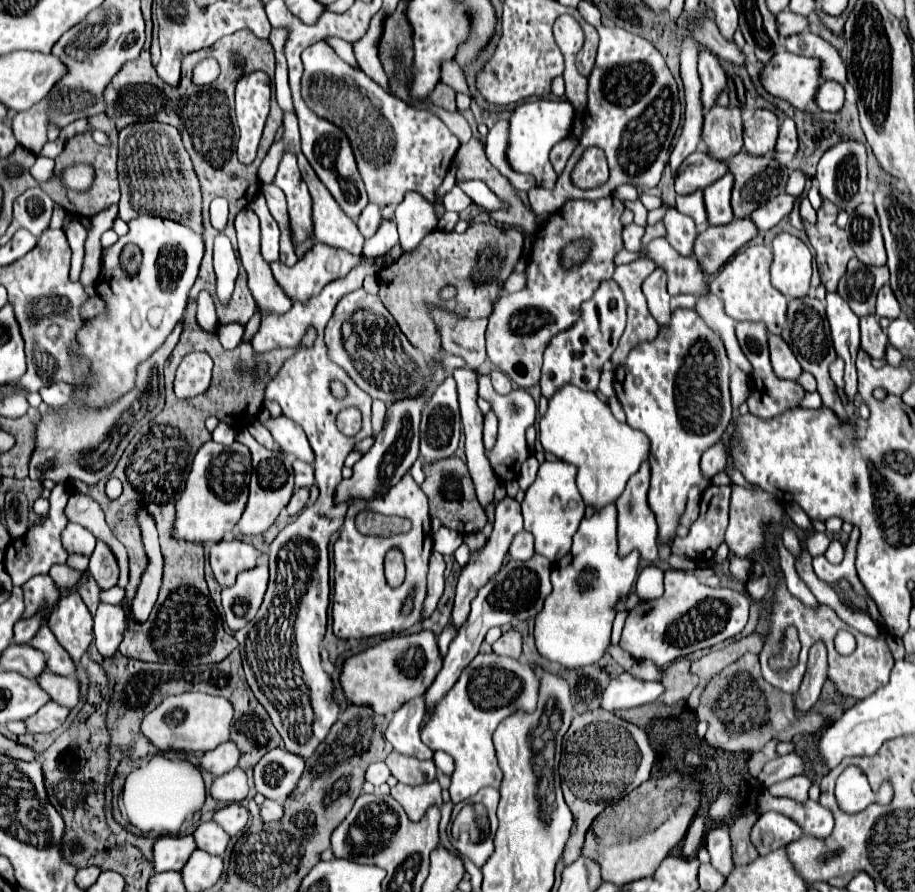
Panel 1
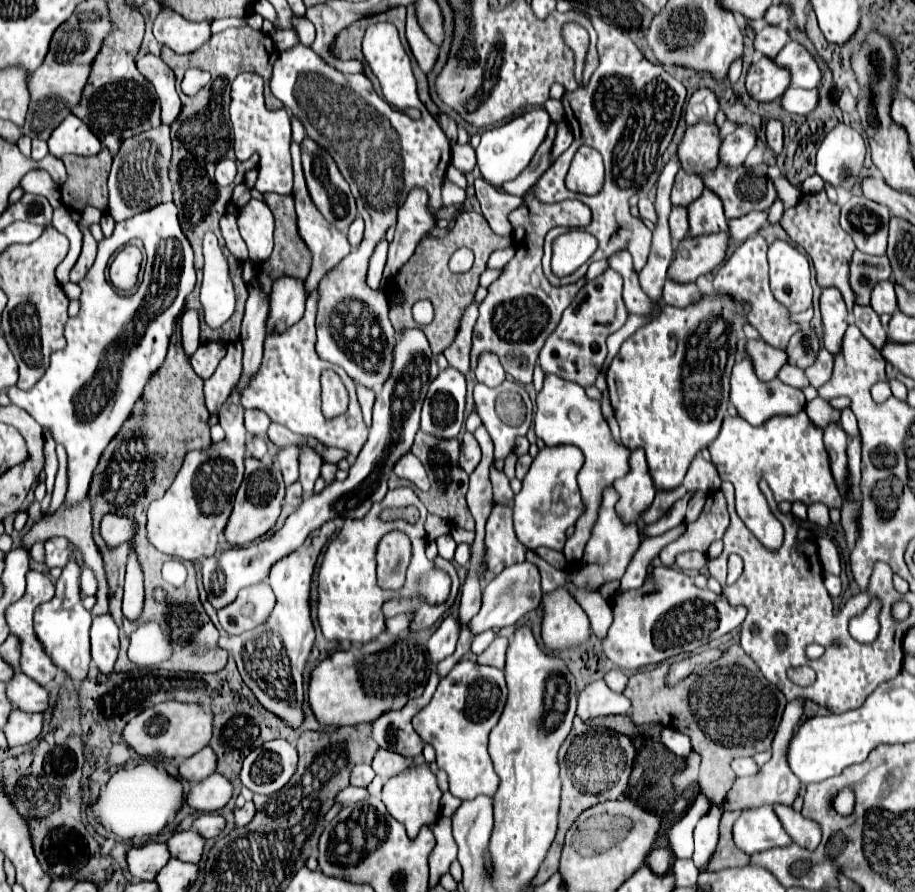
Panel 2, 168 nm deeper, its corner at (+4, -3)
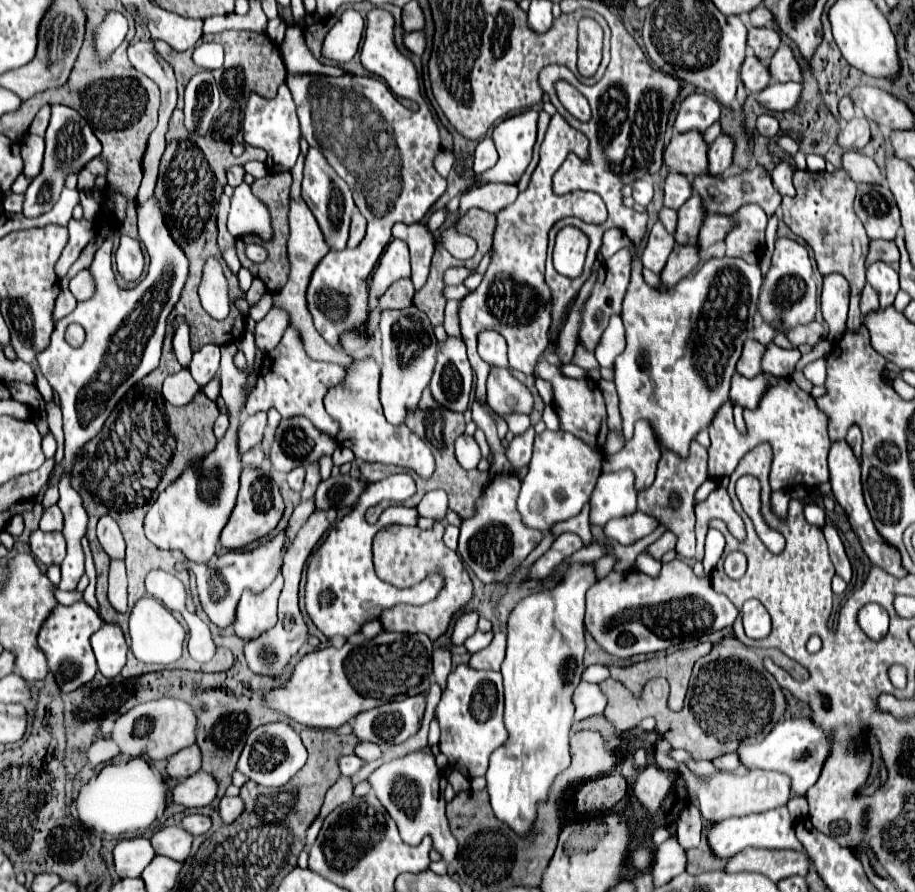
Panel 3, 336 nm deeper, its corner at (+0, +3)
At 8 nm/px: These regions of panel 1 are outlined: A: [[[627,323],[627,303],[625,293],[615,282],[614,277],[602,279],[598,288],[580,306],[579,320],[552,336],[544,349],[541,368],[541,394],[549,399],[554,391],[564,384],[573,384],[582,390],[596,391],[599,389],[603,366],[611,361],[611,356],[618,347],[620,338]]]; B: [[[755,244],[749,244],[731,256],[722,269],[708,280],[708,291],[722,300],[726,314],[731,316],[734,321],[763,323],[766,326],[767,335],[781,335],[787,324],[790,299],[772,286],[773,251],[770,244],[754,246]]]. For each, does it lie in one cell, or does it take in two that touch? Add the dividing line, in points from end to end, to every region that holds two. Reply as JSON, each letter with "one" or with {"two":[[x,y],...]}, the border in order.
{"A":"one","B":"one"}

